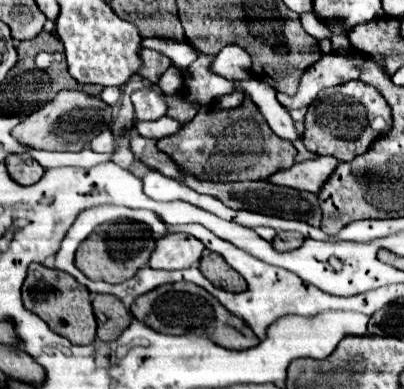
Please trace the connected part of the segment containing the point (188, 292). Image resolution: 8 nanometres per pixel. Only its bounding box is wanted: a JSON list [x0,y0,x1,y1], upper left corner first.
[130,281,258,351]

